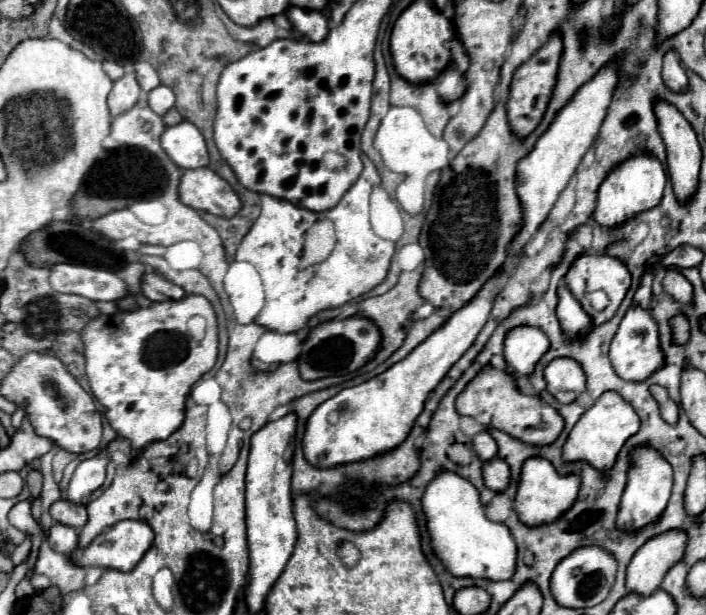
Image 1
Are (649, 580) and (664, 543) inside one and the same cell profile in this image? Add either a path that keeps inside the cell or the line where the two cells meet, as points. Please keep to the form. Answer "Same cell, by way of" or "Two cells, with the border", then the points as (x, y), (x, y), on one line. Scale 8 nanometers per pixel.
Same cell, by way of (662, 562)

